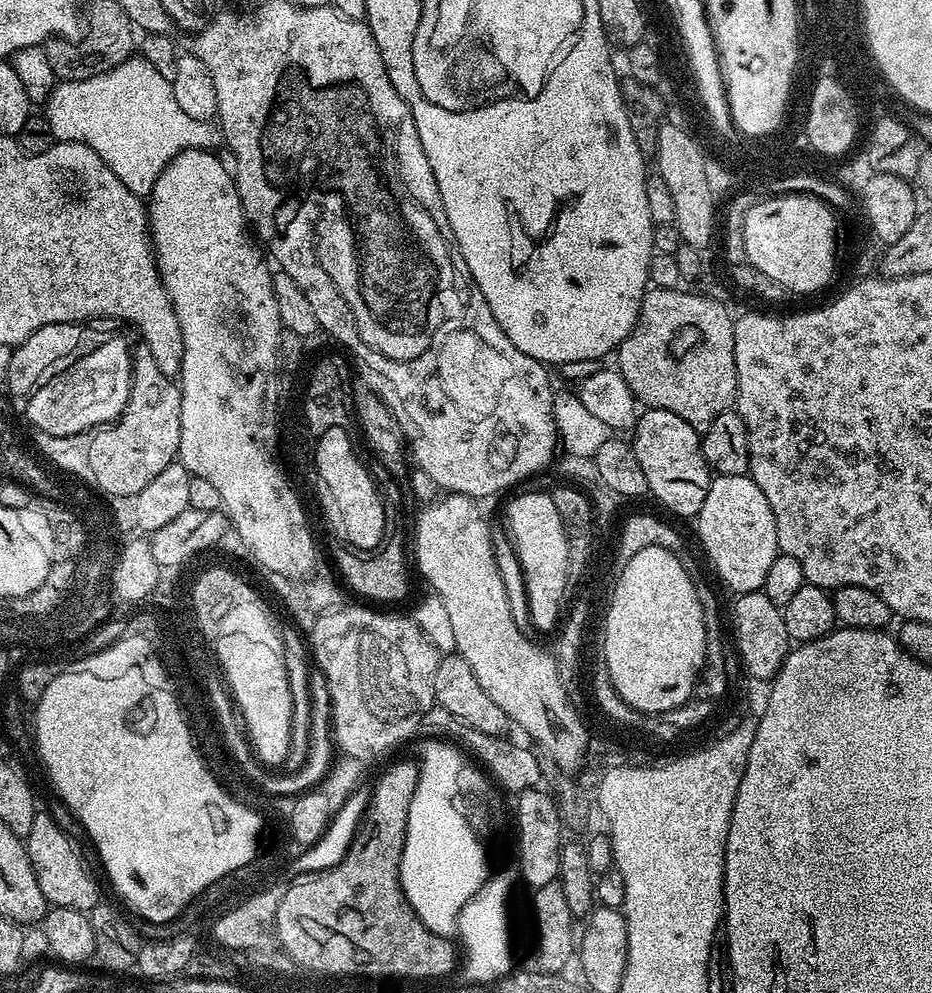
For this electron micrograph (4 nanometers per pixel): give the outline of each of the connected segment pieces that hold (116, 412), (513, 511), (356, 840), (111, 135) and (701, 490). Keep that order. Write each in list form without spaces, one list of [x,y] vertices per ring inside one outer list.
[[[112,338],[105,345],[100,346],[94,350],[93,353],[86,354],[81,357],[80,360],[74,361],[64,371],[59,371],[53,378],[51,378],[44,386],[38,389],[31,396],[36,400],[38,394],[66,394],[66,398],[72,398],[72,404],[66,400],[62,406],[62,410],[66,410],[64,414],[54,414],[56,406],[52,406],[50,416],[54,416],[54,430],[58,430],[58,436],[71,436],[73,433],[77,433],[87,428],[98,428],[102,424],[110,424],[115,421],[116,417],[124,413],[124,407],[128,401],[128,395],[132,389],[132,366],[134,363],[133,353],[128,353],[128,344],[124,340],[118,340],[118,338]]]
[[[547,491],[524,492],[514,497],[508,504],[506,531],[522,566],[533,629],[537,633],[551,633],[560,619],[560,603],[568,572],[566,530],[562,530],[562,518],[558,518],[551,495]]]
[[[415,759],[412,760],[396,760],[380,777],[376,780],[376,785],[371,785],[371,796],[368,802],[368,808],[365,810],[360,819],[359,827],[353,834],[351,847],[342,856],[341,861],[332,868],[322,869],[321,872],[308,872],[293,880],[284,888],[284,897],[278,906],[278,914],[276,915],[276,935],[275,939],[280,941],[281,947],[287,946],[292,955],[297,960],[304,961],[304,964],[311,968],[328,969],[337,972],[396,972],[396,973],[415,973],[416,975],[431,975],[437,972],[444,972],[444,969],[451,968],[457,971],[458,968],[458,948],[455,943],[447,936],[439,936],[434,934],[422,922],[422,918],[418,918],[416,911],[410,906],[410,902],[406,898],[404,888],[400,885],[400,859],[404,853],[404,843],[406,842],[406,826],[408,825],[408,815],[410,814],[410,802],[414,802],[414,790],[418,786],[418,778],[420,777],[420,765]]]
[[[133,54],[126,62],[85,80],[57,83],[49,93],[44,107],[51,132],[59,143],[74,141],[90,146],[102,158],[102,162],[106,162],[106,166],[118,174],[118,182],[122,182],[130,194],[141,198],[152,195],[154,182],[158,182],[162,170],[178,153],[186,149],[211,149],[215,138],[218,138],[217,129],[211,121],[190,118],[183,113],[175,99],[172,82],[162,78],[158,70],[140,54]]]
[[[661,408],[641,411],[630,436],[632,449],[638,458],[638,466],[642,466],[642,474],[646,474],[651,499],[656,499],[662,507],[669,508],[676,516],[694,518],[702,510],[702,502],[706,502],[710,469],[700,449],[700,437],[701,433],[694,426],[690,426],[690,422],[682,422],[682,418],[678,418],[678,414],[670,414],[670,410]]]

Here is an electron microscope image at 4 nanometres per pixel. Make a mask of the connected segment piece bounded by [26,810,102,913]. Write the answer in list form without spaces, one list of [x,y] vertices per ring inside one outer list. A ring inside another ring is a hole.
[[[37,811],[26,843],[30,866],[34,866],[34,878],[38,878],[38,886],[42,886],[42,894],[51,907],[89,913],[94,905],[101,903],[100,888],[95,878],[88,873],[75,842],[60,829],[59,822],[50,813]]]

